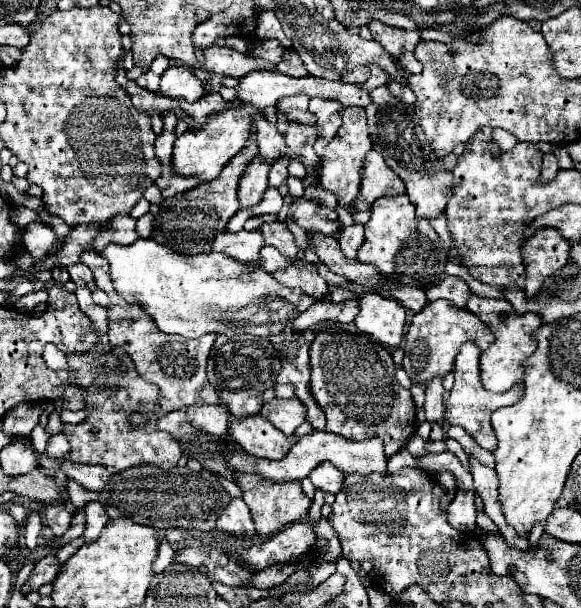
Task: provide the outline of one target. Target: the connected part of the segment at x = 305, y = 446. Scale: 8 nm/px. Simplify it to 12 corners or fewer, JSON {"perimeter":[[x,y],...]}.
{"perimeter":[[301,436],[281,460],[241,452],[229,462],[275,482],[303,480],[321,462],[345,474],[387,474],[381,438]]}

